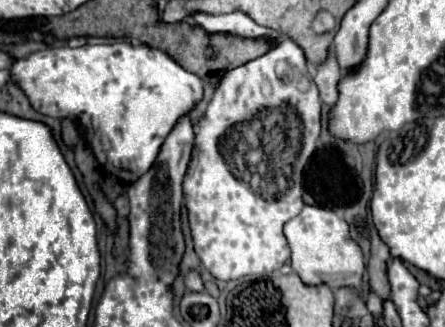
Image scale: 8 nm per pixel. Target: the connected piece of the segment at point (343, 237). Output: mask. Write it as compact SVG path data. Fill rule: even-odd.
M305 206L299 216L287 222L285 236L291 246L291 266L307 286L329 286L331 290L355 288L363 296L363 252L355 238L349 234L351 226L339 218L331 208ZM349 276L349 282L335 282L335 278Z

